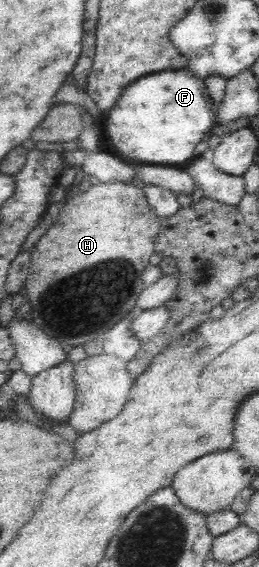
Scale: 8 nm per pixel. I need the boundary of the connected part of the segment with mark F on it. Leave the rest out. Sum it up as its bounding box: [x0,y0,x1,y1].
[105,69,214,166]

